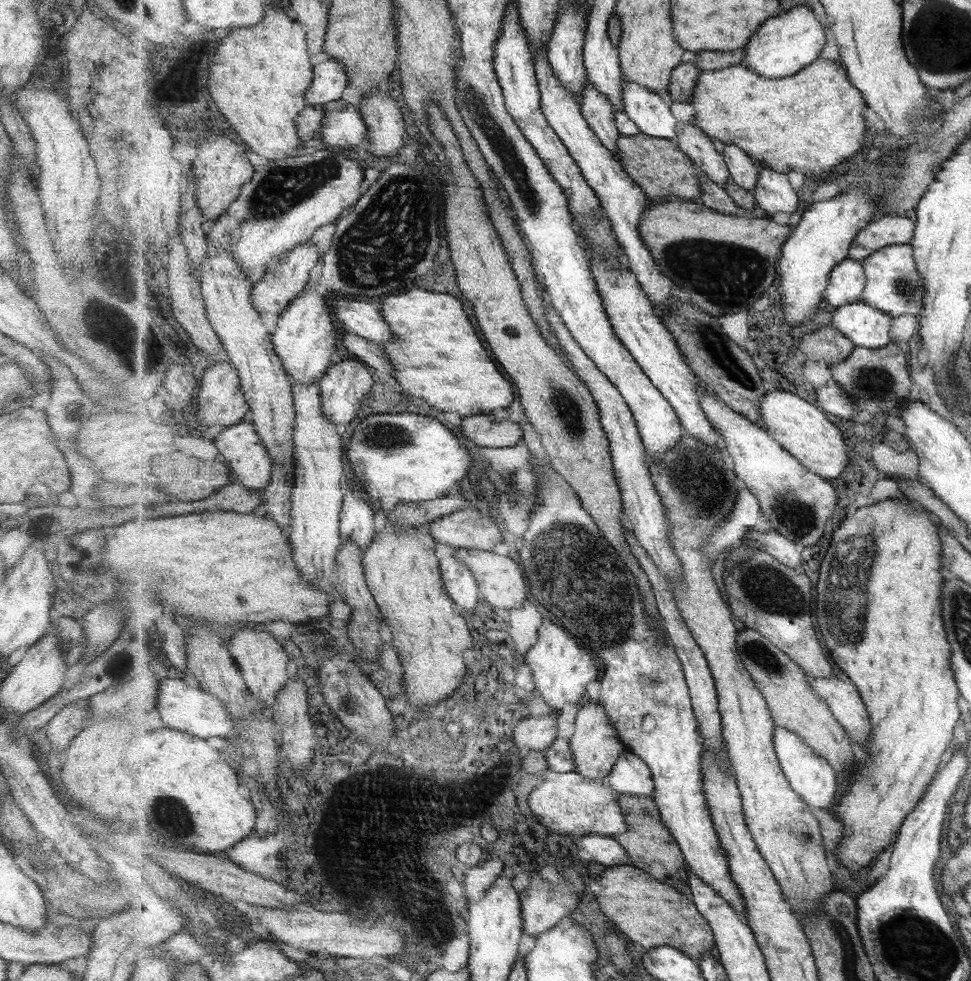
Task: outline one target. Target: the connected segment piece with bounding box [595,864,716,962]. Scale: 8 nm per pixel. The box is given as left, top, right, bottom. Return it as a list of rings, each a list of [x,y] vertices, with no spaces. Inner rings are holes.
[[[625,864],[608,867],[600,876],[603,892],[596,897],[599,910],[626,938],[641,944],[646,950],[661,945],[677,947],[700,962],[705,953],[716,952],[716,938],[709,920],[701,914],[692,899],[653,875]]]

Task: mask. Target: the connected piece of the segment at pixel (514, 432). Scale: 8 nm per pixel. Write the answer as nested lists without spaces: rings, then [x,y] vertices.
[[[419,286],[398,295],[385,297],[381,306],[385,320],[392,330],[392,341],[382,344],[394,368],[394,378],[398,385],[407,390],[413,398],[425,400],[435,410],[457,412],[464,417],[460,422],[462,434],[478,446],[489,448],[509,448],[523,440],[523,430],[517,422],[496,419],[490,413],[497,408],[507,408],[515,400],[515,386],[511,378],[505,378],[493,362],[485,342],[479,338],[465,306],[459,298],[448,293],[429,292]]]

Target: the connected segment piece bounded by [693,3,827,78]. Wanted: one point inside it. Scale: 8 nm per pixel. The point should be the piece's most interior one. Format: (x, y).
(785, 44)

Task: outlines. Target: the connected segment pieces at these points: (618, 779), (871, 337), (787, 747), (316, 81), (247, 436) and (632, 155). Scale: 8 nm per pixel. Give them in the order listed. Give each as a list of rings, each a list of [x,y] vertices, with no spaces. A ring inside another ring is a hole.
[[[628,748],[620,754],[608,778],[610,786],[619,794],[655,798],[656,784],[650,766]]]
[[[868,303],[841,306],[832,313],[831,325],[837,327],[847,338],[850,338],[856,346],[864,346],[870,349],[880,349],[892,342],[890,328],[893,316],[885,311],[877,310]]]
[[[776,725],[774,741],[781,768],[791,787],[811,806],[832,811],[837,804],[837,782],[840,776],[835,767],[824,756],[817,754],[800,734],[795,734],[784,726]]]
[[[326,58],[314,65],[315,77],[304,94],[308,105],[327,105],[343,96],[349,84],[348,71],[344,62]]]
[[[249,418],[239,424],[224,427],[219,435],[213,439],[213,442],[220,452],[218,456],[224,457],[225,462],[228,463],[234,482],[241,483],[253,490],[262,490],[269,486],[272,481],[272,470],[275,466],[273,456],[269,455],[264,442],[261,442],[255,423]]]
[[[645,133],[631,136],[621,134],[614,155],[654,203],[669,202],[669,196],[677,196],[689,202],[700,202],[704,189],[701,187],[701,176],[704,174],[689,155],[681,150],[676,140]]]

